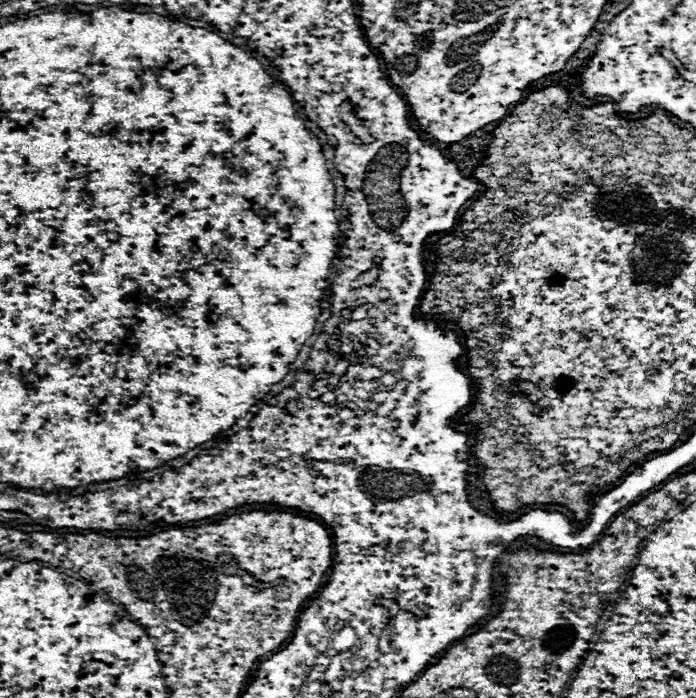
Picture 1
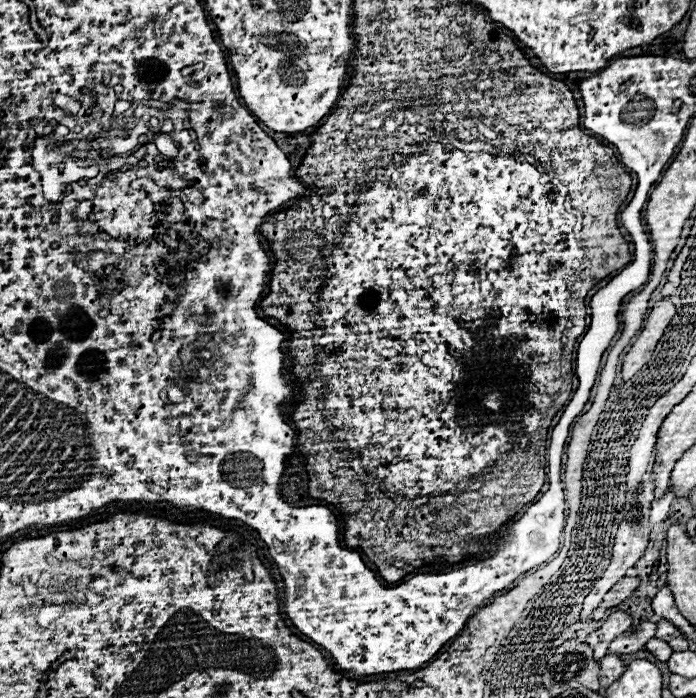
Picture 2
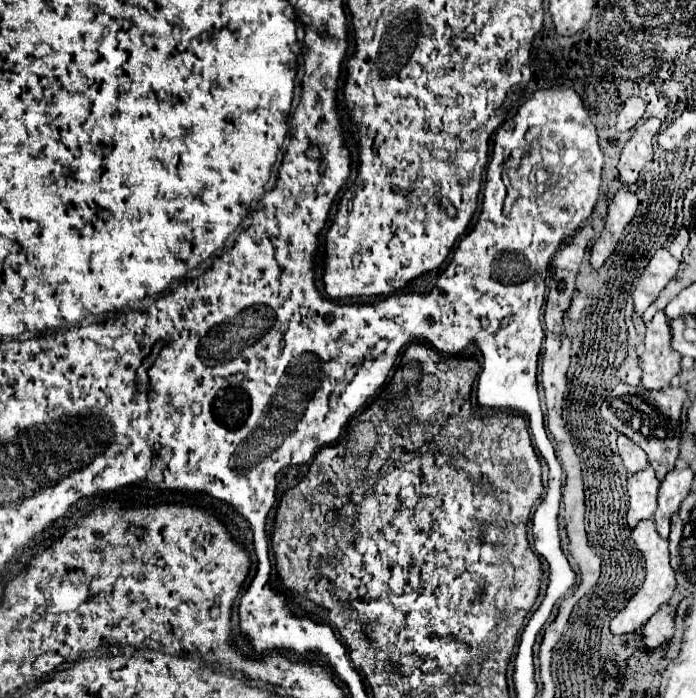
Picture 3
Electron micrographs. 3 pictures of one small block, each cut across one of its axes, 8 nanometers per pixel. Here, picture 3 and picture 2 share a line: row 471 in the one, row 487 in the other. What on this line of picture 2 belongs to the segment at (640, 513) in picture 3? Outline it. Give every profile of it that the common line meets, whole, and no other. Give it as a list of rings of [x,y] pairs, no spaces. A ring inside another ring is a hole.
[[[650,476],[650,482],[642,486],[640,494],[638,494],[638,506],[640,506],[640,522],[638,524],[632,524],[628,518],[620,524],[618,528],[618,534],[614,538],[614,548],[612,548],[612,558],[610,558],[610,566],[606,568],[604,576],[600,580],[596,580],[592,592],[586,596],[584,604],[582,604],[582,612],[580,612],[580,622],[586,622],[592,618],[592,612],[602,604],[604,600],[604,594],[620,580],[626,576],[626,570],[636,566],[636,562],[640,560],[640,556],[644,554],[646,550],[646,544],[648,544],[648,534],[650,534],[650,526],[648,526],[648,508],[650,508],[650,502],[654,500],[654,484],[652,484],[652,476]]]

